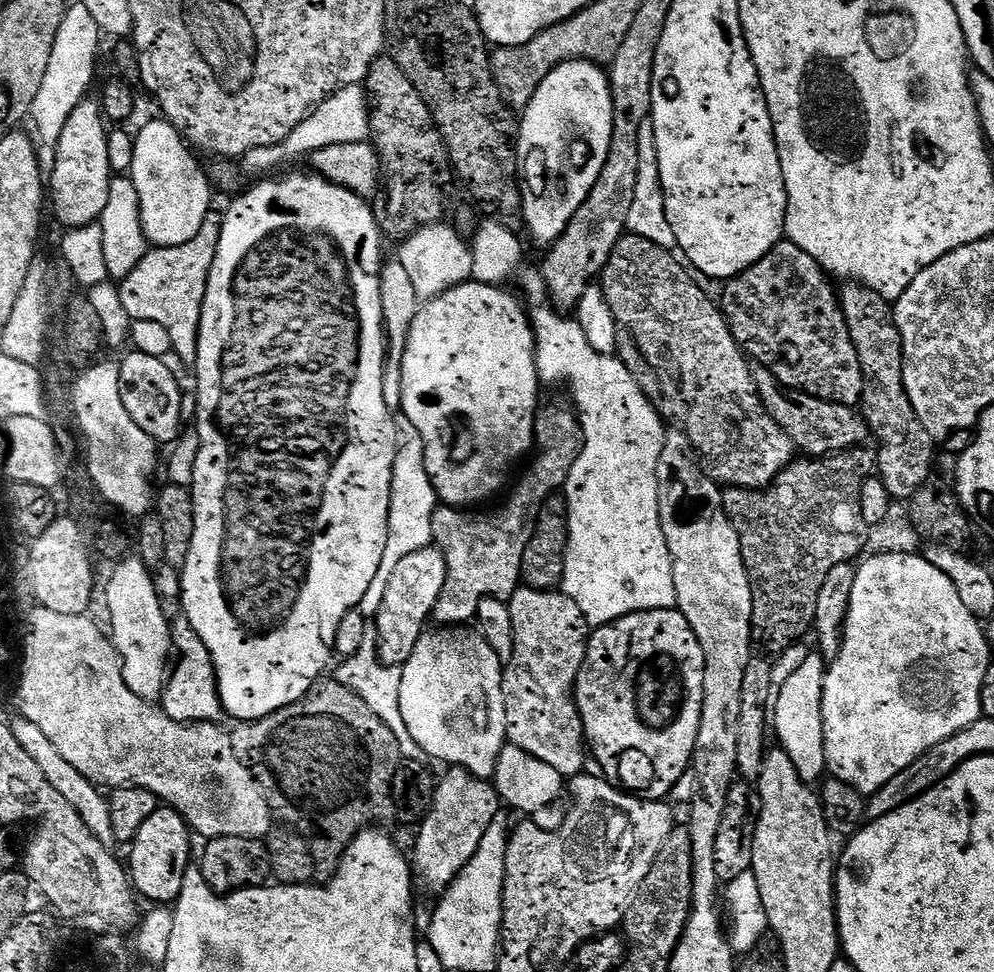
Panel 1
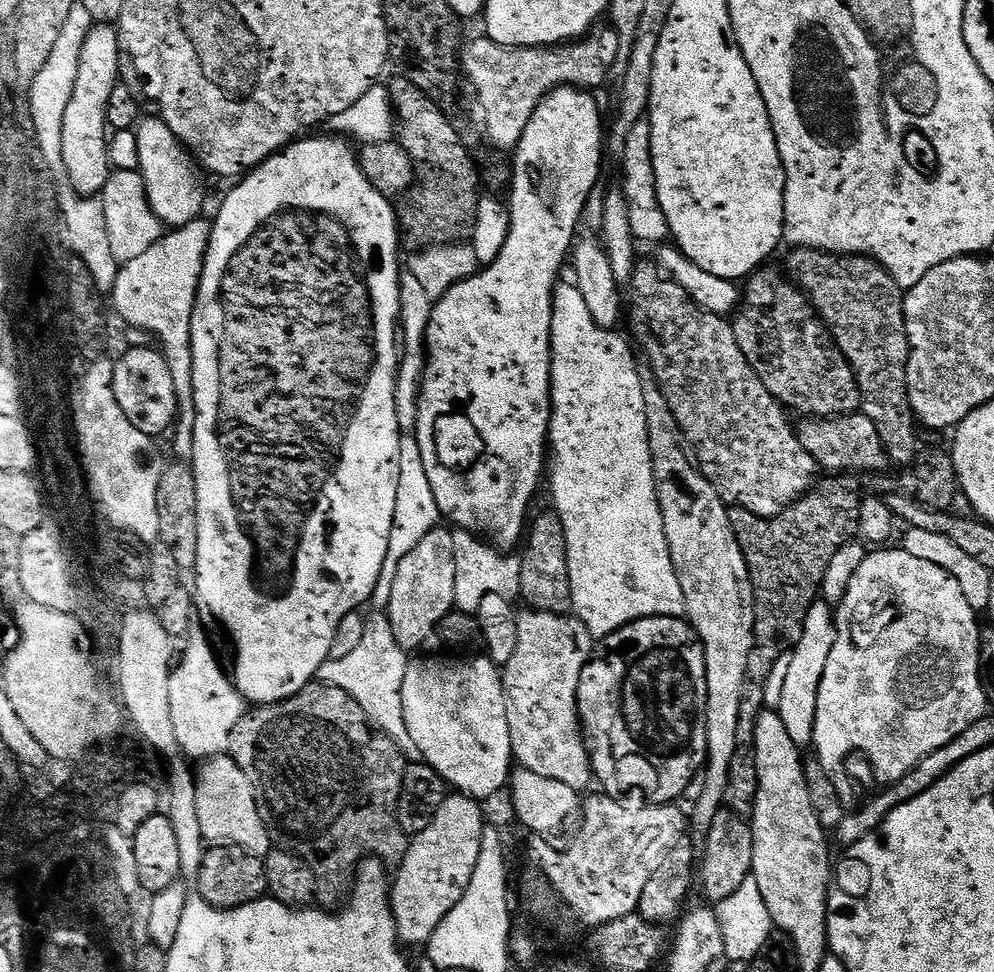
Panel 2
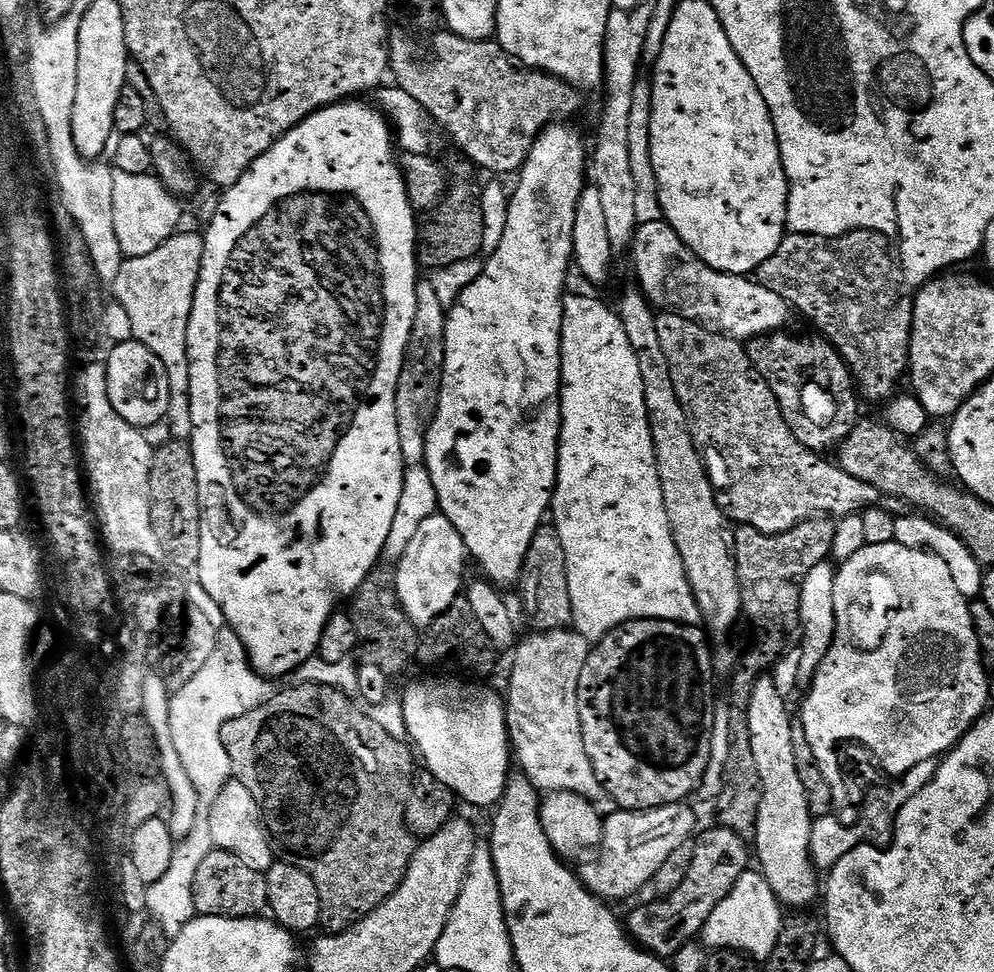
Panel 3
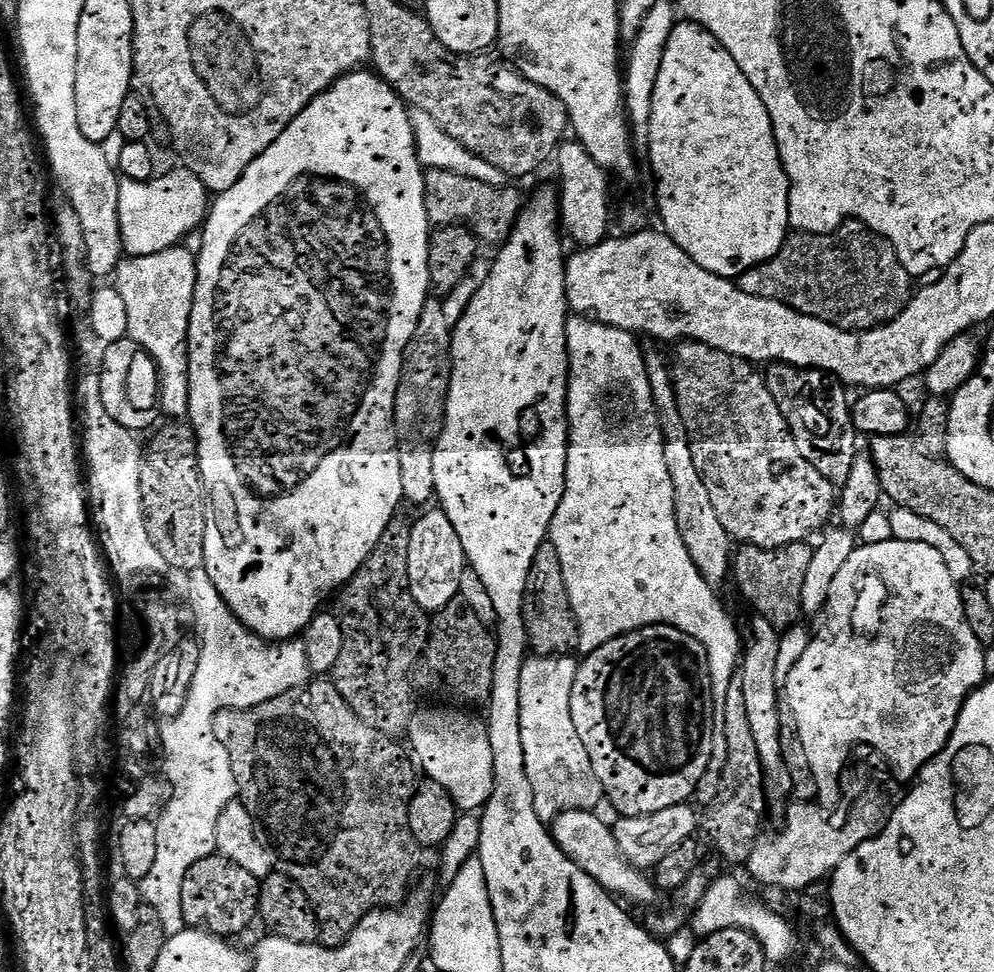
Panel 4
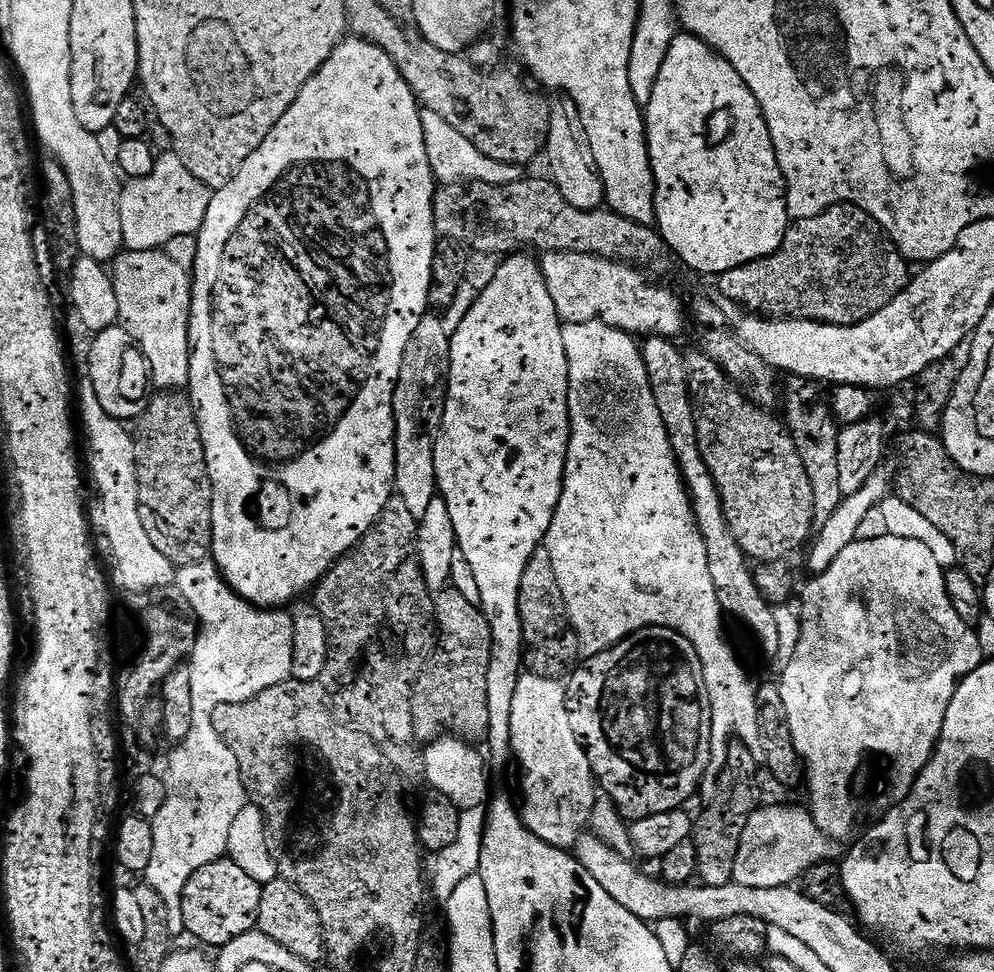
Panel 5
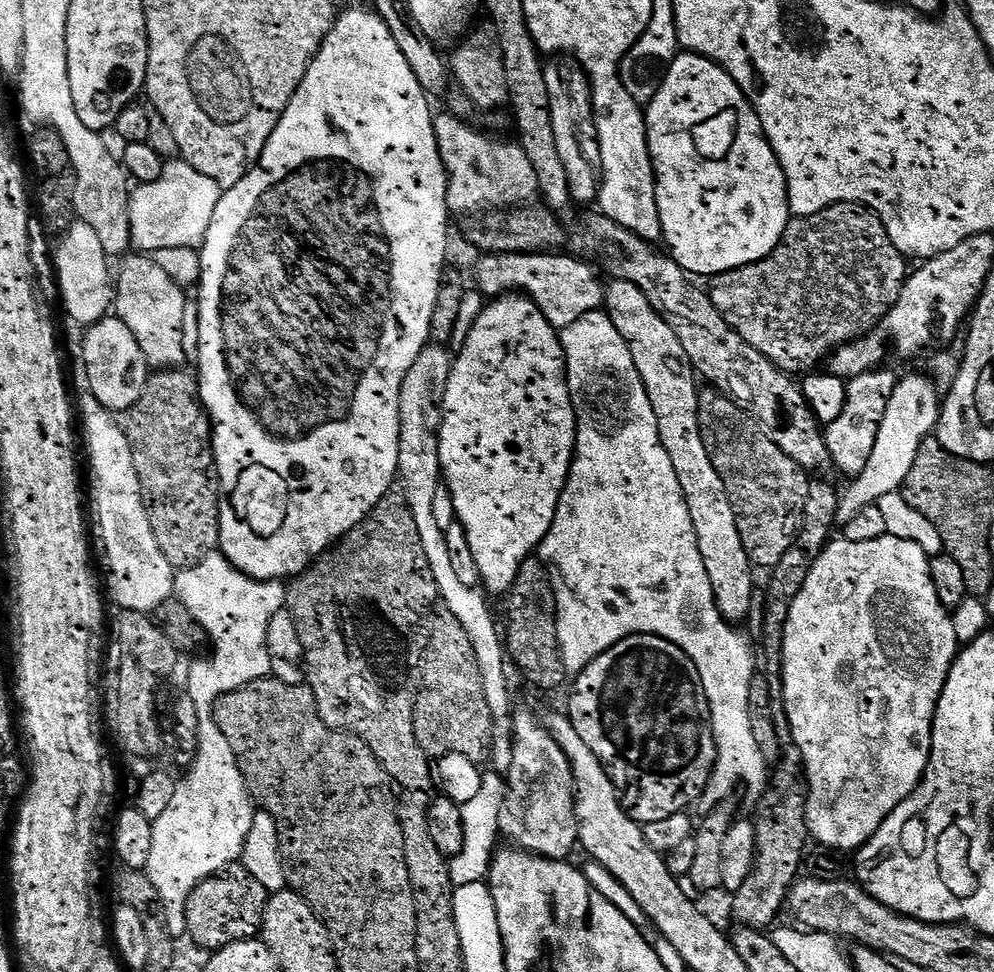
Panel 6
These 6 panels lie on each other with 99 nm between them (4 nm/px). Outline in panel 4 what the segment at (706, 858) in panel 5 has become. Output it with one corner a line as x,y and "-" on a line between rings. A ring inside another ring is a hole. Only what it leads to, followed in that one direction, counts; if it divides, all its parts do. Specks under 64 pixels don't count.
737,678
730,682
730,690
726,690
726,702
722,705
722,712
724,712
724,729
722,729
722,735
724,738
724,750
726,755
724,757
724,772
720,775
720,784
716,787
716,795
711,797
710,803
712,804
708,808
708,813
703,813
702,816
702,832
708,835
708,840
717,848
718,851
724,855
724,860
728,864
740,864
740,866
747,865
750,854
754,850
756,841
760,839
762,835
762,829
760,829
760,823
764,820
764,800
766,804
766,793
764,791
764,771
762,770
762,762
758,758
758,746
754,746
754,733
750,731
750,718
746,718
746,702
742,699
742,682

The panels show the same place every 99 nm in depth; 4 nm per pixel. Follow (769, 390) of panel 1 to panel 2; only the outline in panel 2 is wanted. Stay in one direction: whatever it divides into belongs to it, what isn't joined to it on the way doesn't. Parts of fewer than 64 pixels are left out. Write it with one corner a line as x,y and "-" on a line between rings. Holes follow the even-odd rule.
862,414
850,416
826,416
804,418
799,421
798,435
802,446
816,460
821,469
829,468
832,474
857,474
856,472
880,472
889,467
874,422

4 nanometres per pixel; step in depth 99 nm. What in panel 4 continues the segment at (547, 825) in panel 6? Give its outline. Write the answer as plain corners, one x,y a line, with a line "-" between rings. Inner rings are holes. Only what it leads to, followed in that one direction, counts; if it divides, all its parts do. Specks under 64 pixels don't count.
533,655
522,666
522,750
526,750
526,774
534,786
534,810
546,822
570,810
599,809
600,800
605,799
590,754
586,754
586,746
574,730
574,718
570,718
570,694
580,669
574,657

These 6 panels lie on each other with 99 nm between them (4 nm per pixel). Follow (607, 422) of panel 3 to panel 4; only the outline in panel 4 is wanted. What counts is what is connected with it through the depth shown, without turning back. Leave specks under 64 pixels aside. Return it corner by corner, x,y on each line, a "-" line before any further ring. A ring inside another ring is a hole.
569,315
566,326
566,342
568,343
568,457
566,458
566,486
564,497
554,514
550,543
558,550
558,559
562,562
562,578
566,578
566,594
570,594
570,606
574,610
576,629
580,631
578,648
587,654
598,650
606,642
618,636
624,636
639,628
651,624
668,624
671,628
682,630
682,634
690,634
702,646
708,655
708,665
712,675
712,703
722,706
726,702
726,690
730,690
730,682
737,679
738,661
742,656
742,636
736,633
736,624
728,617
722,601
716,598
717,592
709,585
694,566
694,560
686,550
686,542
682,542
682,534
678,534
678,522
674,514
674,486
670,483
670,472
666,470
664,461
664,435
660,429
660,416
654,406
650,378
646,374
644,352
636,345
637,337
633,333
615,328
610,324
600,324
587,316

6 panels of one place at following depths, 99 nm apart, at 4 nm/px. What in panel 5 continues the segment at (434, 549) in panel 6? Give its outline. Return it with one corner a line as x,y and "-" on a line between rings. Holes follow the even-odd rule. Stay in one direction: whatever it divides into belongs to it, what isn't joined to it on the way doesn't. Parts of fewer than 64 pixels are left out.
436,314
424,316
406,346
402,370
398,374
398,382
392,395
392,417
396,427
394,492
402,498
402,502
406,502
410,514
417,518
426,514
430,502
438,494
434,450
440,429
444,427
451,345
452,337
446,335
441,317

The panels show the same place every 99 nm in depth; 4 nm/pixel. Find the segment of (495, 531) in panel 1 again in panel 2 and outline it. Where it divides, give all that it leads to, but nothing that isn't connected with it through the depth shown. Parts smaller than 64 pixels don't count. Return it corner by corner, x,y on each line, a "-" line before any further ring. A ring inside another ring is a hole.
463,530
453,531
452,537
454,538
454,566
456,567
454,598
459,611
475,614
478,606
482,606
482,598
486,598
486,594
498,594
498,598
506,598
513,602
521,599
519,555
505,554
501,549
485,542
479,535

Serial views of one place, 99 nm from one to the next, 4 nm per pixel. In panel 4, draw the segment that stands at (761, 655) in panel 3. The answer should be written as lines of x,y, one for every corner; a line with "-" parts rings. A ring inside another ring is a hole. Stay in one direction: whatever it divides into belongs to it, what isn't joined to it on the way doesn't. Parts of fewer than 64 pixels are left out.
808,542
799,544
787,544
781,548
759,548
753,544
745,544
737,547
730,569
731,575
736,576
736,588
740,596
753,609
755,615
766,618
777,630
785,630
802,616
800,603
802,602
802,582
806,582
806,570
810,570
810,558
812,557
813,545

